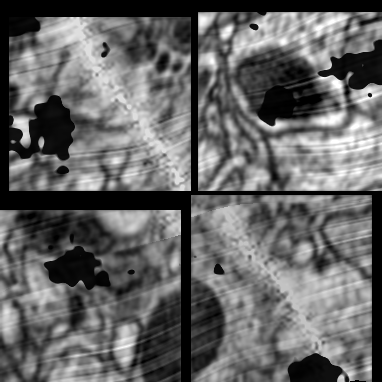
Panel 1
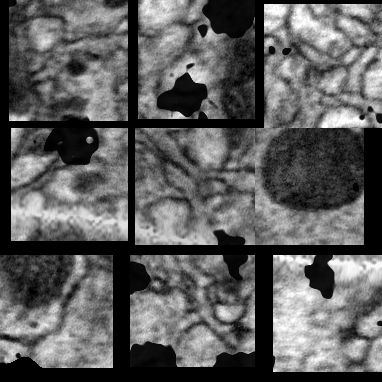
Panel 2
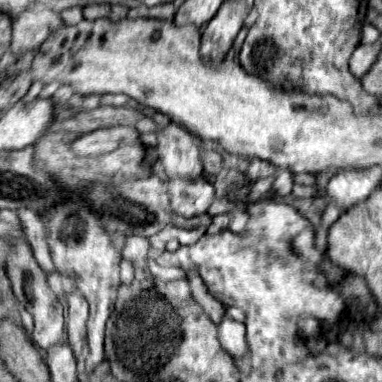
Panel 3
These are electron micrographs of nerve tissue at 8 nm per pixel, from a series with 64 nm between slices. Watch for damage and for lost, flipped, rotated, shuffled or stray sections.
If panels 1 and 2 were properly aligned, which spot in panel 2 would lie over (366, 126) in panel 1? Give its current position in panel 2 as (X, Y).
(45, 352)

